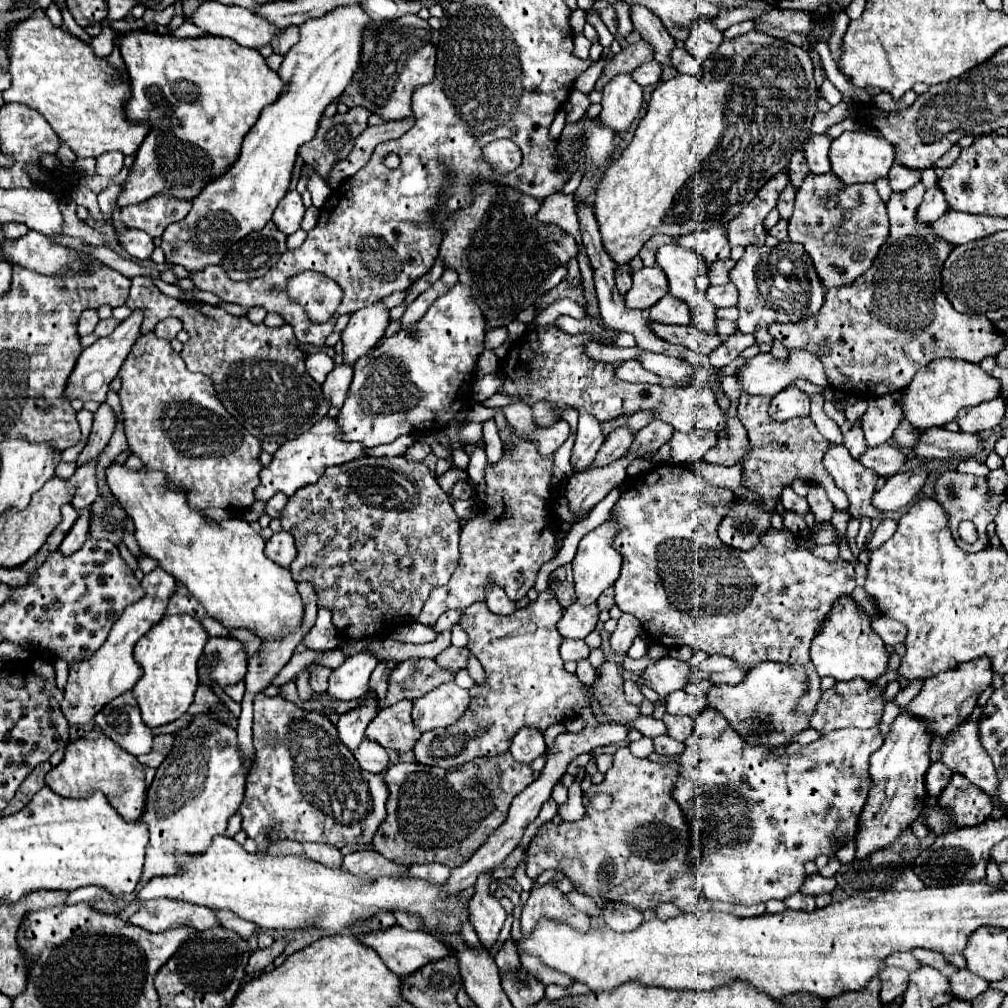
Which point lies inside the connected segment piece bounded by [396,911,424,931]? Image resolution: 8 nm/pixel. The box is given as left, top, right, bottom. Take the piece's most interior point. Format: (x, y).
(407, 921)

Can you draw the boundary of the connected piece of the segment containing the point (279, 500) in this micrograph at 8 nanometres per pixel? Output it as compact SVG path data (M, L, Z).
M278 493L278 495L274 495L274 497L266 503L266 513L268 513L272 519L274 519L274 517L280 517L282 509L286 507L286 503L288 503L288 497L282 495L282 493Z

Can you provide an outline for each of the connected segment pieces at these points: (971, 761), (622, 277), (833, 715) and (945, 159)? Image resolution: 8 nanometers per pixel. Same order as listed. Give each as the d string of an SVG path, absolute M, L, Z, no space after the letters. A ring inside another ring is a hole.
M968 721L956 727L944 743L942 755L942 763L946 763L952 771L962 773L990 799L994 799L994 791L998 791L998 777L990 755L980 745L976 723Z
M616 273L614 279L616 279L616 289L618 289L618 293L620 293L620 295L626 295L628 289L632 287L630 273Z
M880 677L876 681L876 687L870 687L864 679L854 679L848 683L836 683L832 689L822 693L822 699L826 699L826 703L828 703L828 717L814 715L812 727L822 735L826 735L828 731L834 731L834 729L842 729L842 727L858 727L858 729L874 727L882 717L882 707L884 707L882 689L886 687L886 683L888 683L886 677ZM852 711L854 711L854 717L850 719Z
M952 145L952 149L950 149L948 153L944 153L944 155L936 161L936 167L940 167L940 169L950 167L950 165L956 161L958 155L960 155L960 145Z

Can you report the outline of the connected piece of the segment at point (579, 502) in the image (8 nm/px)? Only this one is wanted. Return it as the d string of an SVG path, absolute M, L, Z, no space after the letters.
M628 451L622 459L606 467L588 467L584 471L576 471L566 487L566 497L570 501L570 509L578 513L580 509L590 511L598 501L602 501L616 485L620 485L628 475L626 467L642 455Z

